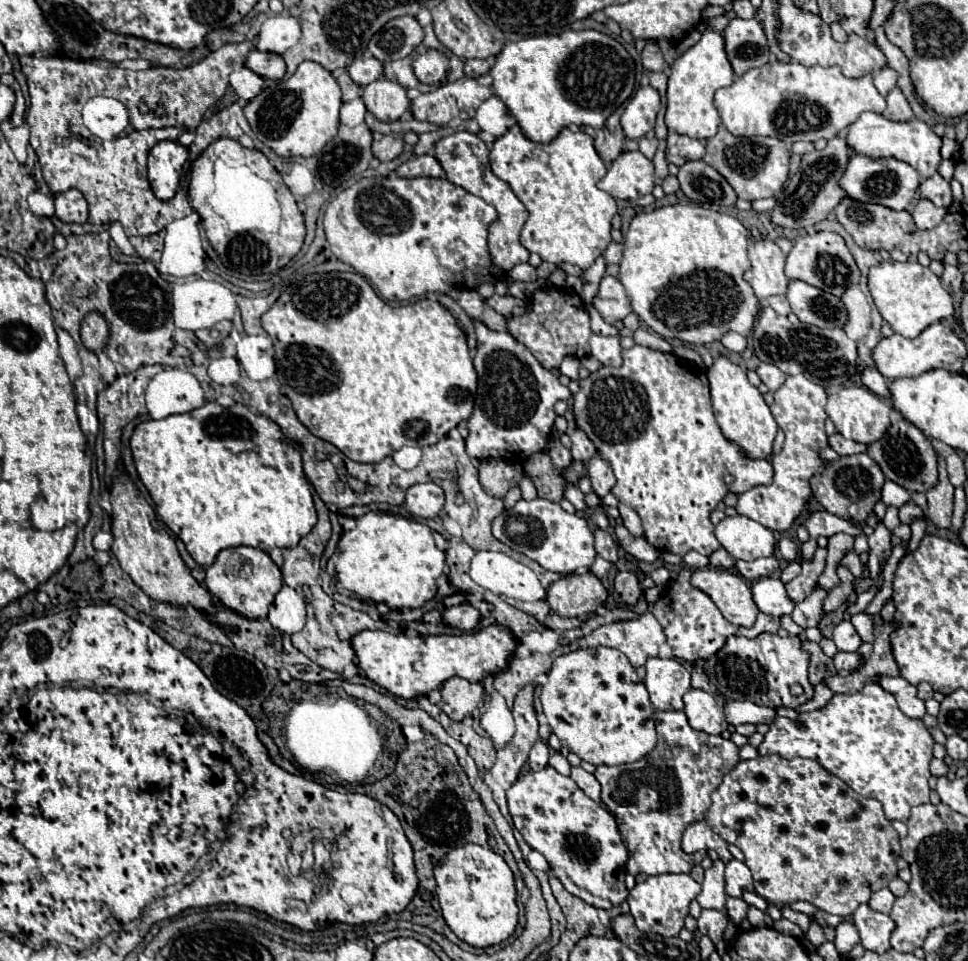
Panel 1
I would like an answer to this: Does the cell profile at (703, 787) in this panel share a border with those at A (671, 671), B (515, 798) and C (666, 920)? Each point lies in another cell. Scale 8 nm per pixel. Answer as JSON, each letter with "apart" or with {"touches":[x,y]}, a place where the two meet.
{"A":{"touches":[669,710]},"B":{"touches":[622,838]},"C":{"touches":[669,872]}}

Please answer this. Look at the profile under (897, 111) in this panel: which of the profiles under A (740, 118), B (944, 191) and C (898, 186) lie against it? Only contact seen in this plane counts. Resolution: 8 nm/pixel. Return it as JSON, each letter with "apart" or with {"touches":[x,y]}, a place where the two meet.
{"A":{"touches":[885,104]},"B":"apart","C":"apart"}

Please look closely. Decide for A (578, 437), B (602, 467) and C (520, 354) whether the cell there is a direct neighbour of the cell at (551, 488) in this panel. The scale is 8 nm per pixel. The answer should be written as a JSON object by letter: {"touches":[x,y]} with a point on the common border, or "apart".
{"A":{"touches":[579,459]},"B":{"touches":[585,470]},"C":{"touches":[532,454]}}

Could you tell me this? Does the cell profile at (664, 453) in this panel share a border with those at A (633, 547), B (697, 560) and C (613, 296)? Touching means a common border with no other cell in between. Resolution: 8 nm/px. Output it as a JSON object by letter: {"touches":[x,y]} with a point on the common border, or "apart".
{"A":{"touches":[652,544]},"B":{"touches":[697,551]},"C":"apart"}

